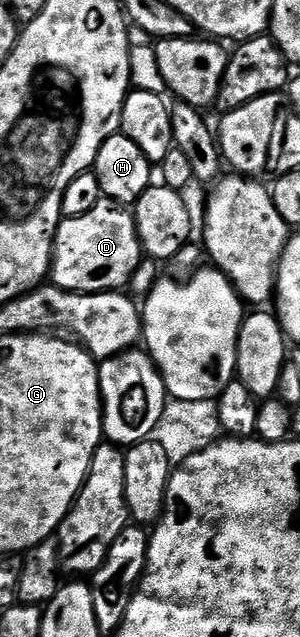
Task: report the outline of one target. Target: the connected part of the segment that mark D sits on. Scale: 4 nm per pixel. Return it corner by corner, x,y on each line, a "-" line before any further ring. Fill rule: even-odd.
103,198
87,214
62,219
53,243
51,280
68,292
112,292
132,281
143,259
137,221
128,207

